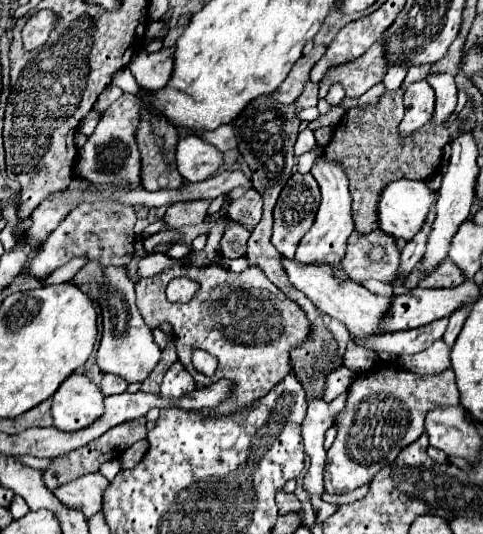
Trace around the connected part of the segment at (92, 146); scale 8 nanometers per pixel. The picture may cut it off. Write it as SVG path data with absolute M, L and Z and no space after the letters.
M123 94L119 100L115 100L107 112L101 114L101 120L93 134L87 138L85 146L77 154L75 170L87 178L89 182L101 186L101 184L121 184L127 182L131 186L139 186L139 170L141 170L141 156L135 142L135 132L139 126L141 116L141 100L133 94Z

